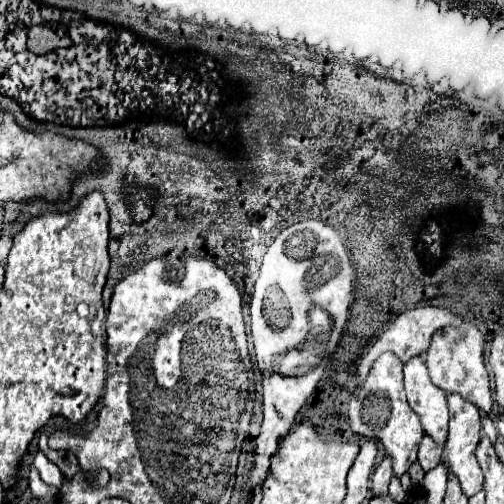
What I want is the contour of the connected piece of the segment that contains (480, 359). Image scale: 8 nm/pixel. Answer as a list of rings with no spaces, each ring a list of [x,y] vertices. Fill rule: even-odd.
[[[462,323],[460,327],[440,329],[432,335],[432,345],[426,353],[426,367],[430,379],[444,393],[458,393],[464,401],[476,405],[484,415],[492,413],[492,393],[490,375],[484,367],[484,337],[472,323]]]

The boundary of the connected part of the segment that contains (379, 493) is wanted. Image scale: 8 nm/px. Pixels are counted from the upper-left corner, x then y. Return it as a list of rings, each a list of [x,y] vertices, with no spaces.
[[[384,457],[370,479],[372,479],[372,497],[384,497],[388,493],[388,483],[392,479],[392,461]]]

